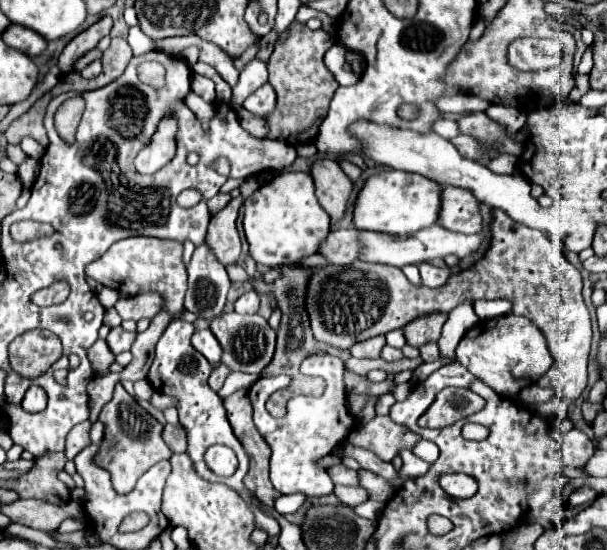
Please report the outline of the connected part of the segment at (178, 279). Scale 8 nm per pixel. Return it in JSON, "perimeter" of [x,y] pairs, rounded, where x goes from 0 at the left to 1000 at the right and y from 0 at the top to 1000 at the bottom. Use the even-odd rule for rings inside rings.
{"perimeter":[[[209,431],[209,435],[199,435],[189,445],[183,445],[173,464],[166,464],[153,478],[147,478],[140,496],[143,496],[143,504],[157,507],[160,515],[166,515],[173,522],[183,522],[189,529],[199,529],[213,540],[232,536],[239,529],[259,529],[269,540],[265,565],[249,580],[245,598],[226,609],[226,616],[216,631],[216,642],[219,642],[216,660],[196,682],[180,678],[166,689],[157,685],[147,696],[147,704],[143,704],[143,711],[147,711],[147,744],[150,744],[147,747],[147,765],[157,769],[166,740],[183,725],[183,715],[186,715],[186,704],[189,704],[193,693],[203,693],[203,689],[229,693],[229,689],[242,685],[242,675],[245,675],[245,667],[252,660],[252,649],[255,649],[255,627],[259,627],[265,605],[285,584],[285,576],[295,569],[295,562],[301,562],[301,536],[305,536],[305,522],[308,522],[308,493],[305,493],[305,478],[301,478],[301,445],[292,442],[292,438],[278,438],[278,435]]]}

